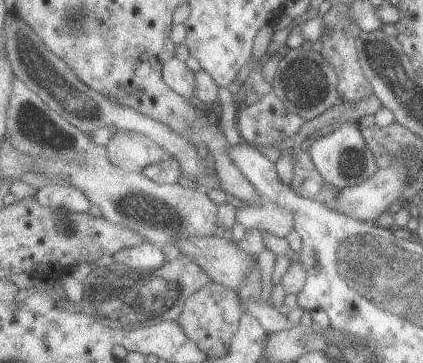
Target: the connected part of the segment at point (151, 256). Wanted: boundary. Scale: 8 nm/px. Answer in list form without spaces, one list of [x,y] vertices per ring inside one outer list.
[[[148,241],[120,250],[117,252],[116,258],[126,269],[133,270],[150,270],[150,268],[156,270],[169,262],[166,260],[162,246]]]

